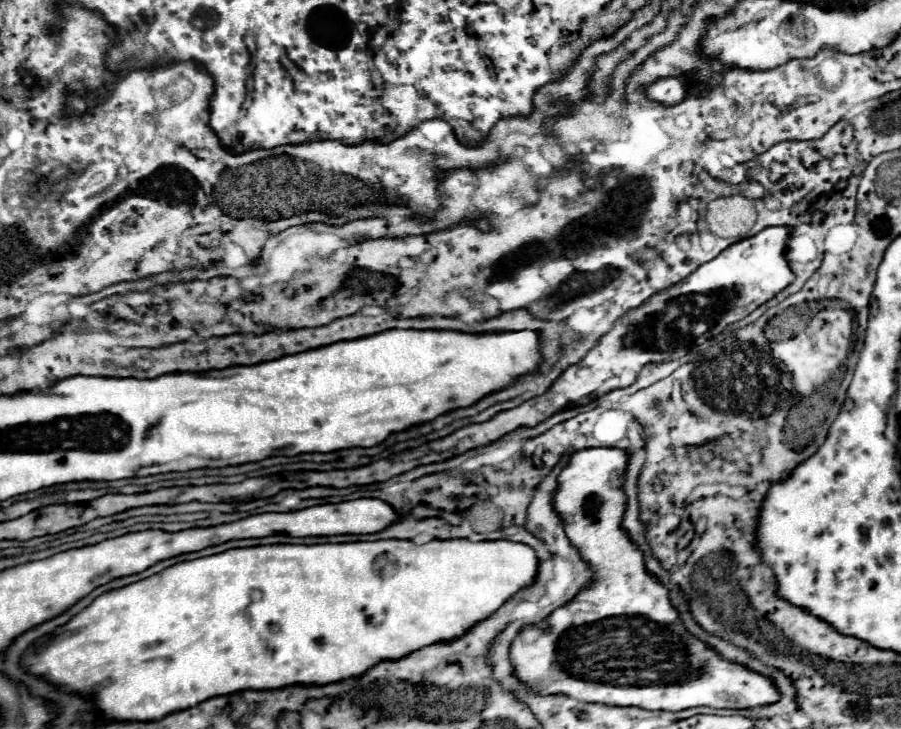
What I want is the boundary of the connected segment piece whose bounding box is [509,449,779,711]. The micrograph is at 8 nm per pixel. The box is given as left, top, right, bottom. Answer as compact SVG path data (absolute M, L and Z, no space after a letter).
M583 449L575 451L569 457L569 463L561 469L557 477L559 485L553 495L553 509L563 519L571 545L587 563L591 581L569 603L557 607L547 619L535 625L525 625L517 633L509 647L509 661L515 677L535 695L567 695L577 701L603 703L609 707L681 711L699 705L749 709L775 703L779 693L769 679L721 659L719 653L685 631L669 601L667 589L643 567L641 551L621 529L621 515L625 511L625 493L621 485L627 459L627 453L621 449Z

